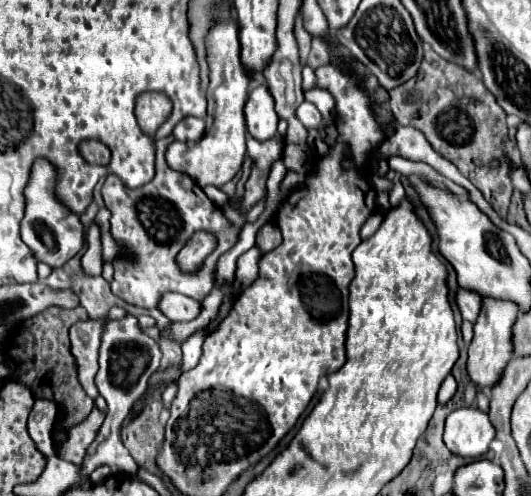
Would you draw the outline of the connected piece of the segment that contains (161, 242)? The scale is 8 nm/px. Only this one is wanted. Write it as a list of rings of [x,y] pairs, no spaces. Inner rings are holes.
[[[168,135],[166,139],[156,141],[156,173],[158,175],[148,185],[138,187],[138,189],[128,189],[118,177],[106,177],[106,181],[102,185],[104,205],[112,213],[112,219],[110,219],[110,223],[112,223],[112,237],[122,247],[122,251],[126,251],[126,253],[120,253],[114,259],[114,263],[112,263],[114,271],[116,271],[114,273],[114,281],[112,281],[112,293],[118,295],[120,299],[124,299],[126,303],[132,303],[132,305],[138,305],[138,307],[146,307],[146,309],[156,307],[156,299],[160,299],[160,295],[164,291],[178,291],[178,293],[188,295],[188,297],[192,297],[196,301],[204,301],[204,297],[214,287],[212,271],[214,271],[218,255],[222,255],[224,251],[228,251],[238,241],[238,235],[240,235],[240,227],[232,225],[224,217],[224,213],[204,195],[204,191],[196,183],[192,183],[192,179],[188,179],[188,175],[172,171],[166,165],[166,149],[168,149],[168,145],[172,141],[174,141],[174,135]],[[196,231],[208,231],[208,233],[212,233],[216,237],[216,247],[204,259],[204,267],[200,267],[194,273],[184,273],[178,267],[178,263],[176,263],[176,255],[178,255],[178,251],[186,245],[186,241]]]

